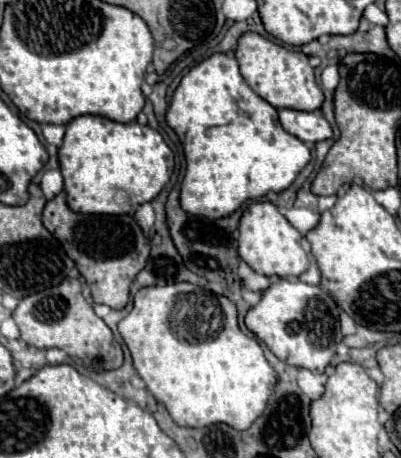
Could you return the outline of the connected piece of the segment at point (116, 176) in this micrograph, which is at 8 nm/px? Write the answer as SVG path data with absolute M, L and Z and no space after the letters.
M78 116L70 124L66 124L64 142L58 150L58 162L60 162L60 172L64 176L64 190L68 194L68 206L78 214L128 214L128 212L134 212L140 204L150 202L152 198L156 198L160 194L160 190L166 186L166 182L170 180L170 168L168 168L170 158L172 158L172 150L166 146L162 136L156 130L152 130L150 126L140 126L138 122L120 124L120 122L114 122L114 120L102 118L102 116Z

